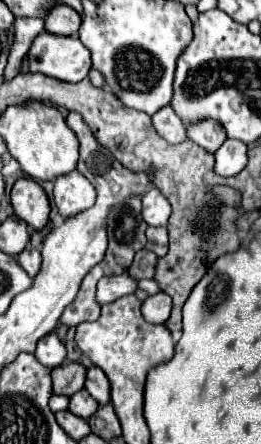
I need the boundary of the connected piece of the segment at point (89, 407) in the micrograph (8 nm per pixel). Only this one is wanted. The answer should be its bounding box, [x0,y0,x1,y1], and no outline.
[69,391,99,419]

